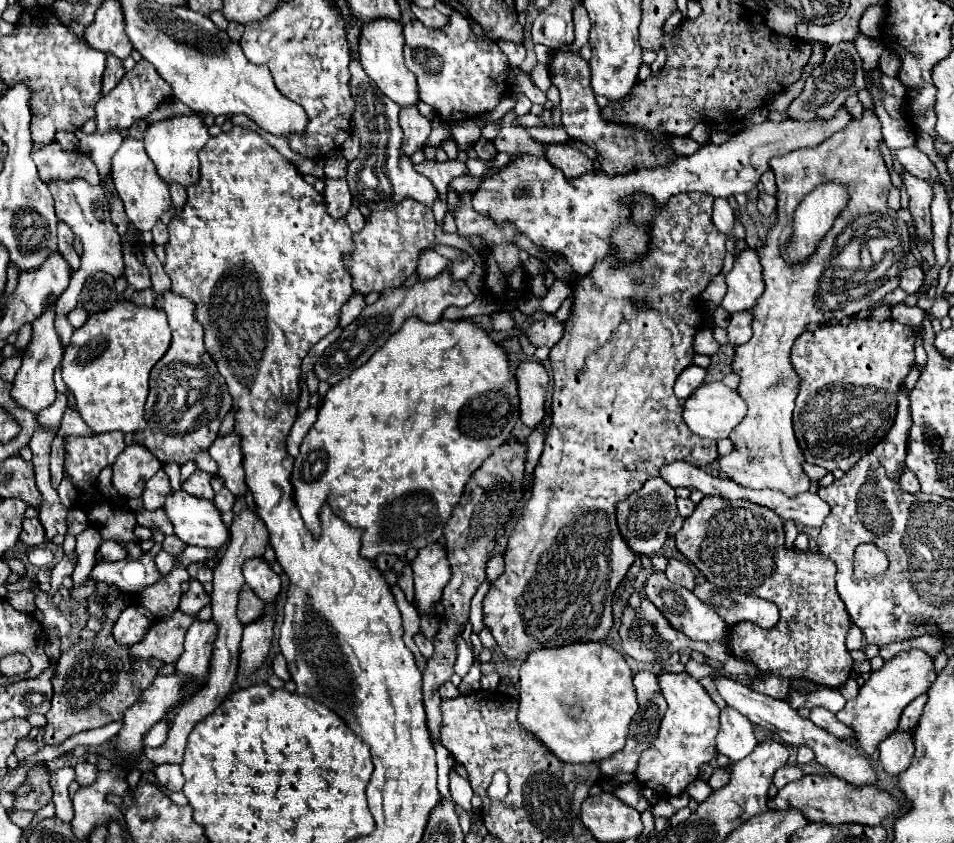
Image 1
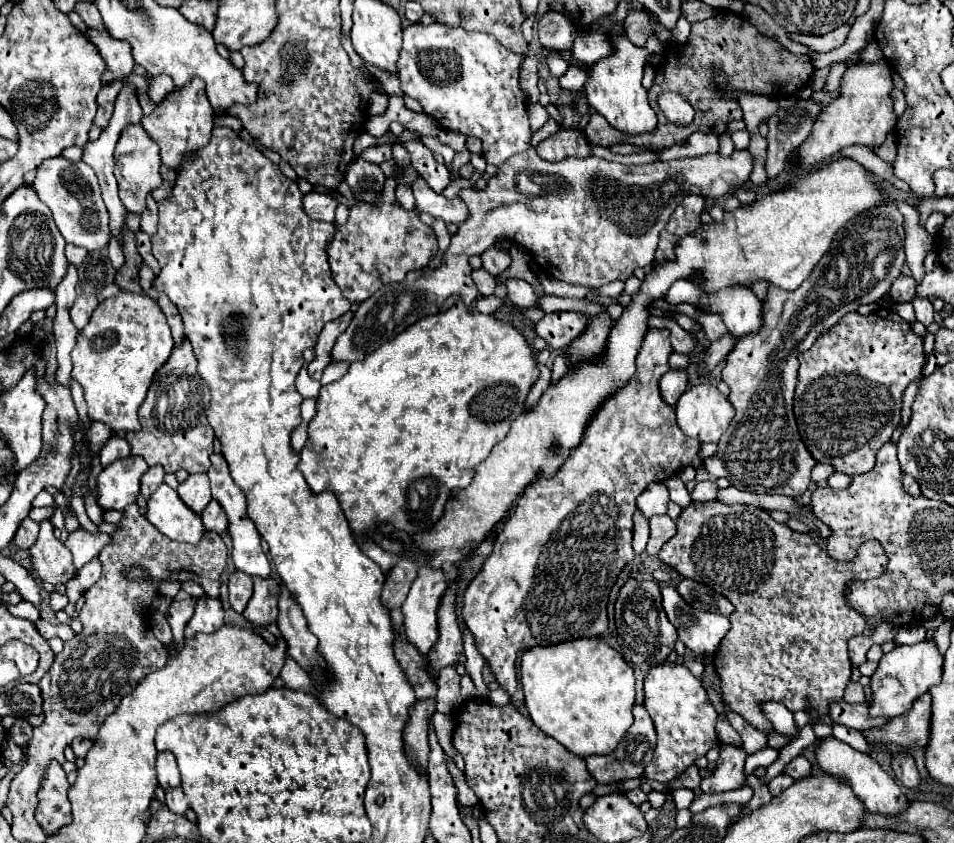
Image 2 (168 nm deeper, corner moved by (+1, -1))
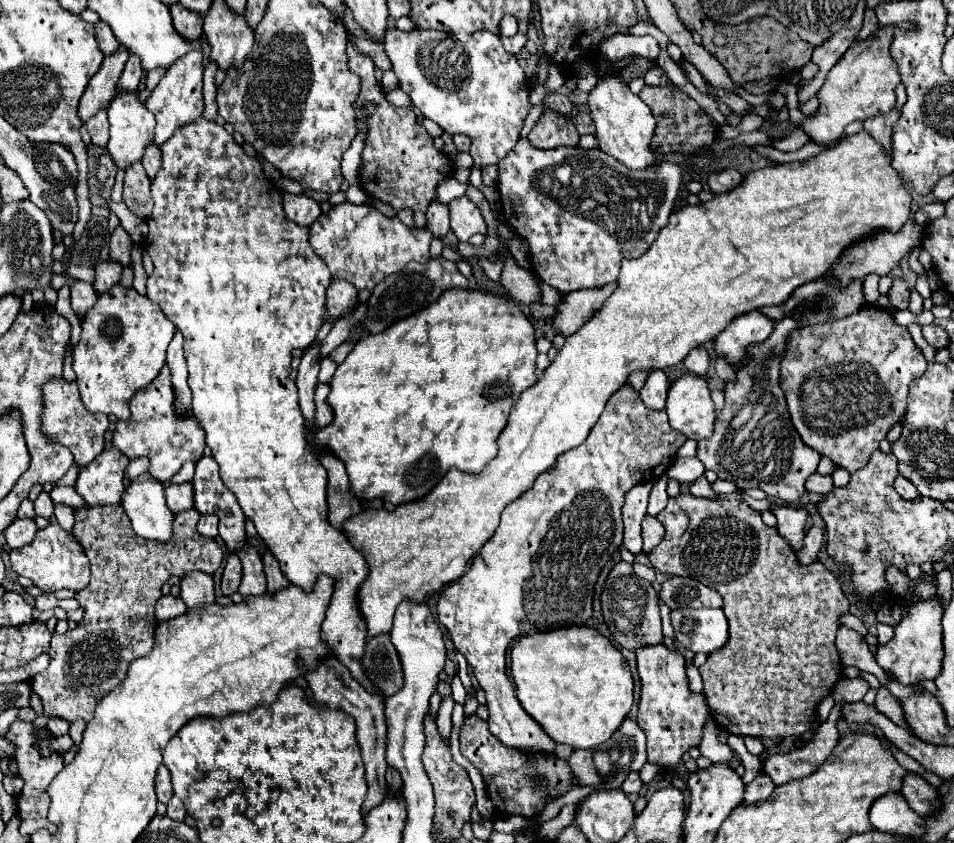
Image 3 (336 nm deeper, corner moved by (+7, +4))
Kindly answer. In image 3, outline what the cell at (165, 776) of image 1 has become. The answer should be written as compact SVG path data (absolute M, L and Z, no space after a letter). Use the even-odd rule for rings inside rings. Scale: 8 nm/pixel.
M173 794L173 798L167 802L167 816L169 818L173 818L173 820L179 820L179 822L183 822L185 820L185 806L183 806L183 802L181 802L181 798L177 798L175 794Z

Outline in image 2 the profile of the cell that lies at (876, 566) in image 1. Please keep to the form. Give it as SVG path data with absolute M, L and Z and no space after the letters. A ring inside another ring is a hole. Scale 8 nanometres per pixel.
M693 501L681 511L675 523L677 533L659 551L659 561L687 579L709 585L735 605L735 611L729 617L731 631L713 657L717 677L721 679L723 701L729 709L765 735L775 733L771 721L761 711L765 701L781 703L789 707L789 711L815 711L819 717L829 715L829 705L843 699L843 691L851 679L847 641L861 635L865 629L865 619L845 603L843 585L851 579L873 579L883 573L887 555L881 543L867 541L853 561L841 563L819 549L809 533L799 533L785 523L777 523L767 511L747 505L725 505L719 501Z

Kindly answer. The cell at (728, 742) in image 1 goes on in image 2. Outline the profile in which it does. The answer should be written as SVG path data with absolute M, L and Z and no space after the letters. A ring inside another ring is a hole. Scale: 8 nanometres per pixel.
M723 745L721 755L717 759L717 767L713 775L701 779L703 793L725 793L735 791L745 785L745 749Z

